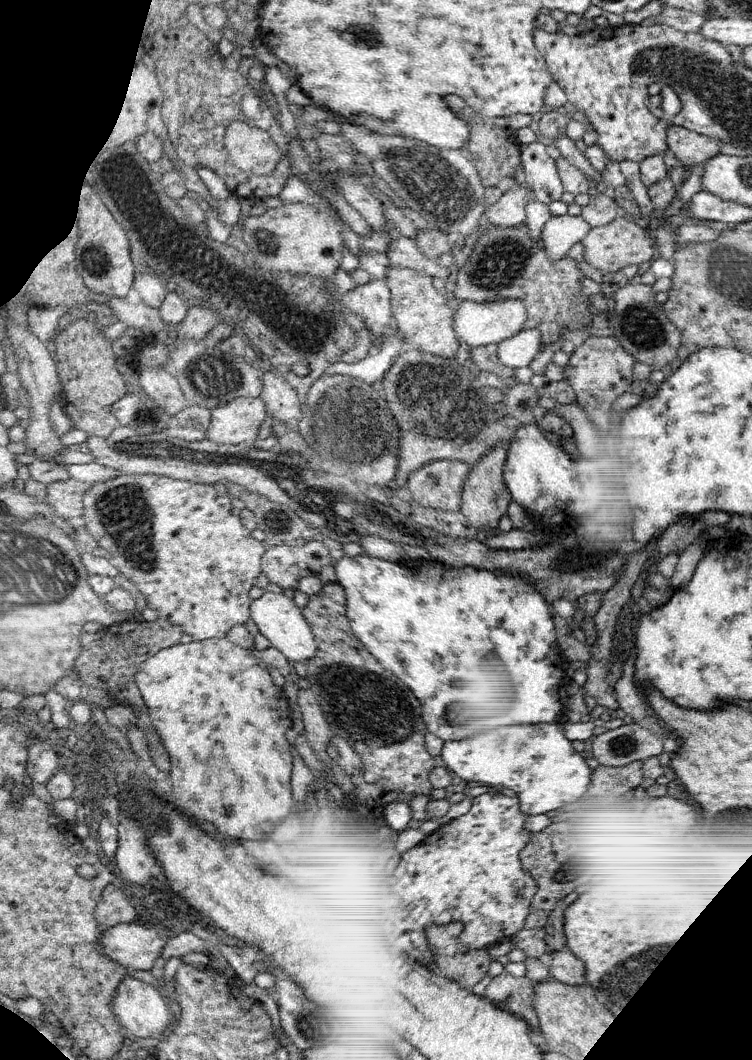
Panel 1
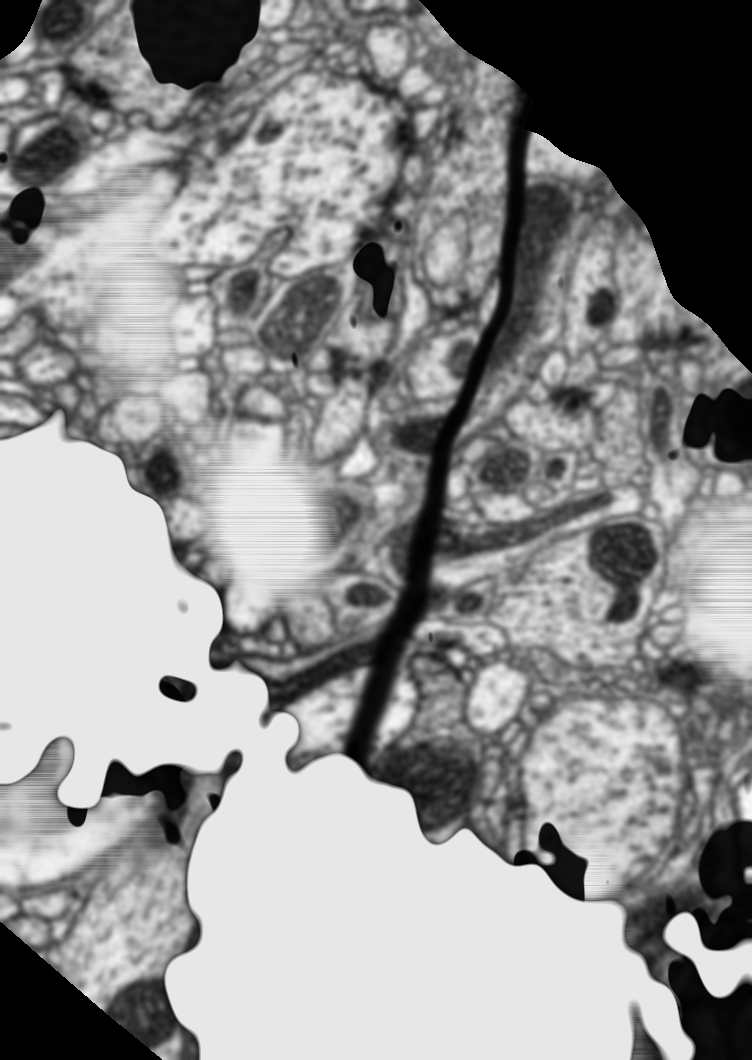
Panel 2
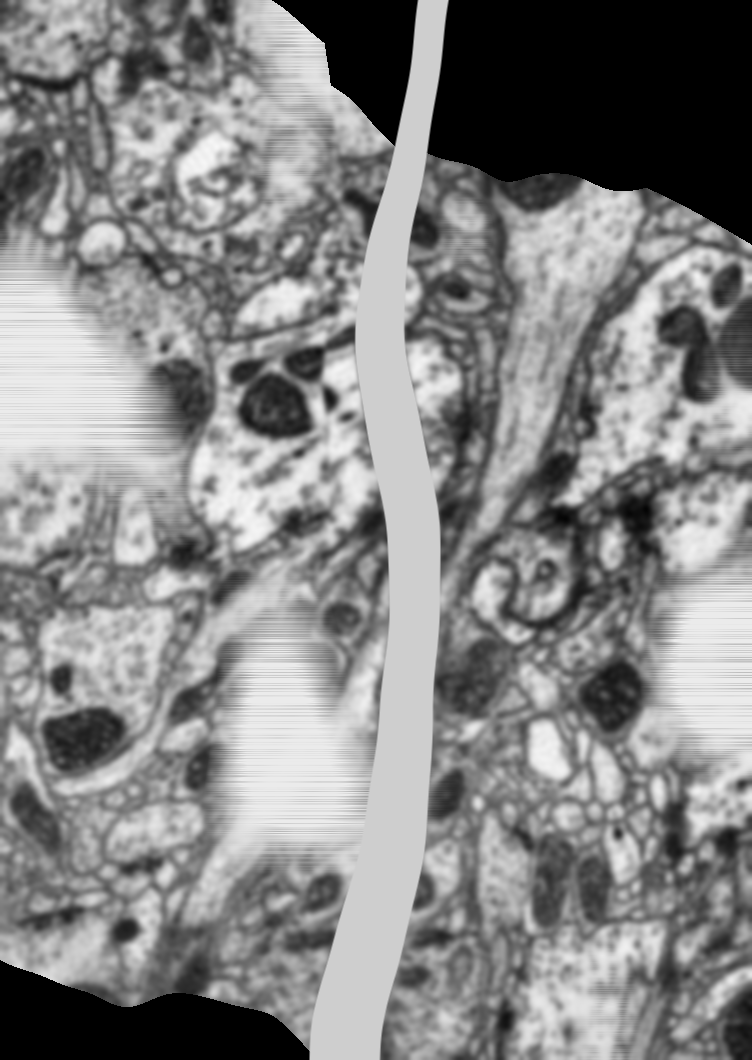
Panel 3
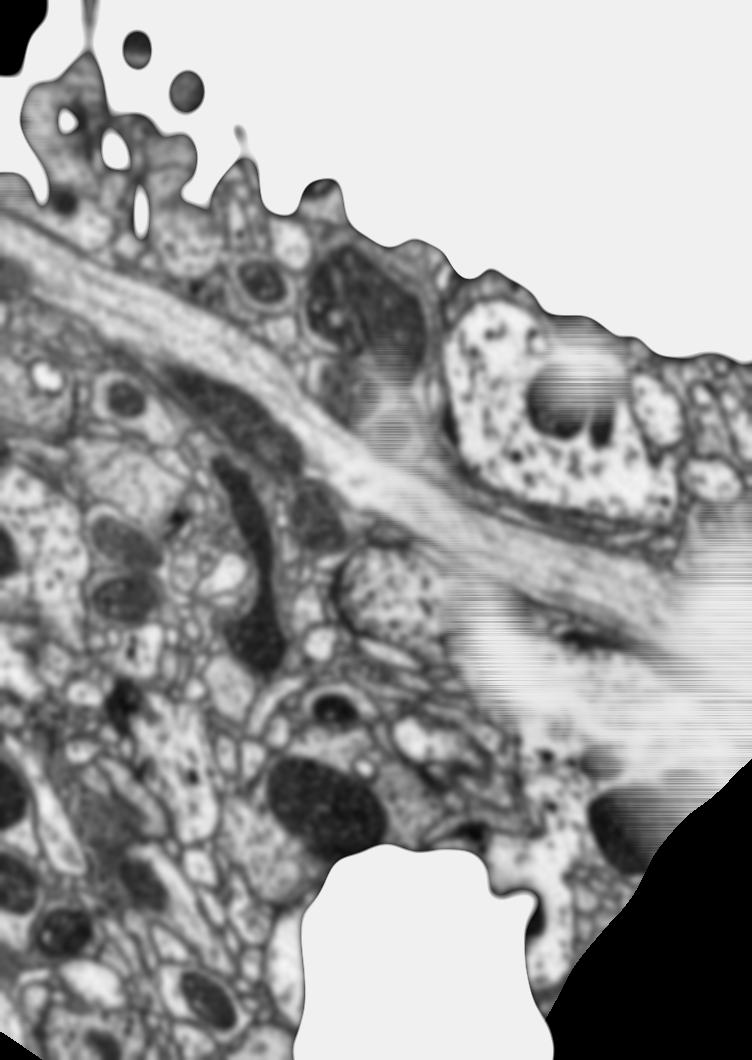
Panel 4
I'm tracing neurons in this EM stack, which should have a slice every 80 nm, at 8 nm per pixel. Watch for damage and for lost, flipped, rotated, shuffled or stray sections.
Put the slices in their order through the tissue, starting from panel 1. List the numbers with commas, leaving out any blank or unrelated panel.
1, 2, 3, 4

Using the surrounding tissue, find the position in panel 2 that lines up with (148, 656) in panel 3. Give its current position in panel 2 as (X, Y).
(527, 594)

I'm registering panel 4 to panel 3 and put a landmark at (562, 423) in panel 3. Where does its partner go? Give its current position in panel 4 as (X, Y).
(555, 610)

